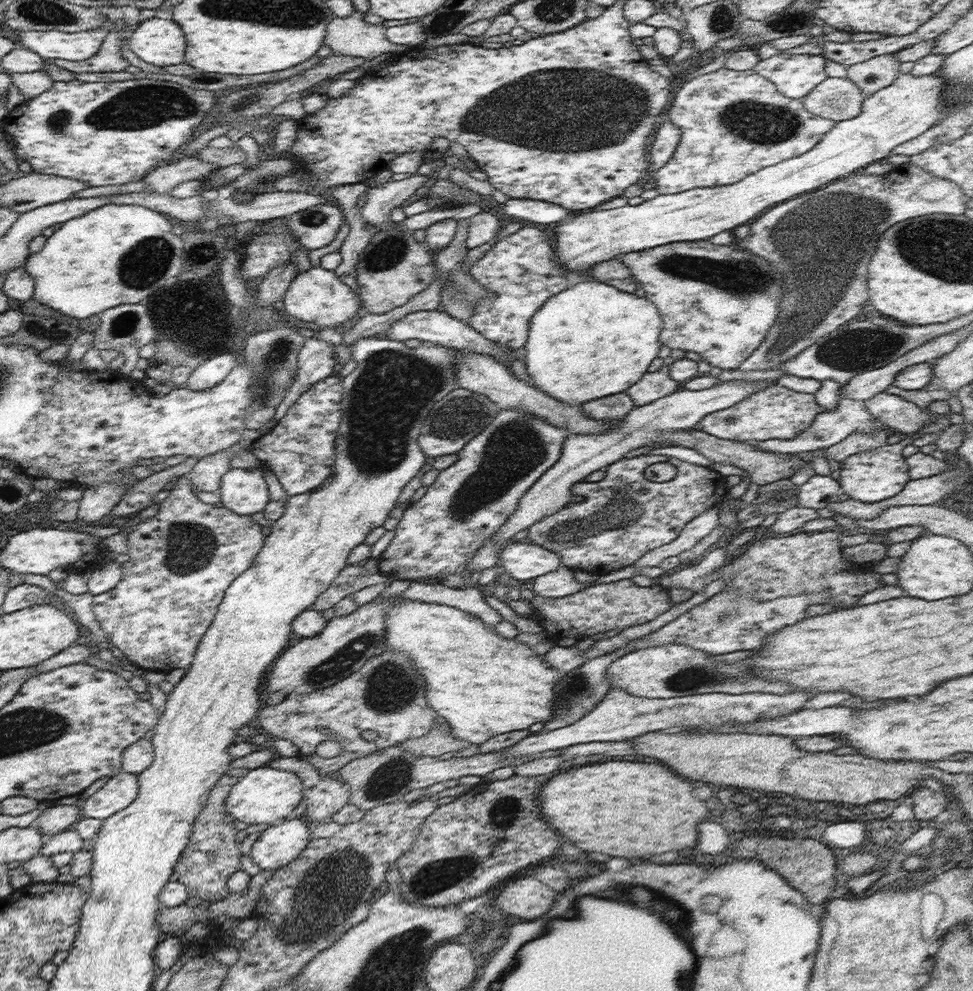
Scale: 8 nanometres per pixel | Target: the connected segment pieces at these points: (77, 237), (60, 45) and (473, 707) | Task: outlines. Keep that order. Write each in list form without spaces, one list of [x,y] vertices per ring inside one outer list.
[[[106,203],[99,206],[95,210],[81,215],[77,218],[68,219],[62,223],[62,226],[55,230],[50,238],[46,239],[43,249],[37,253],[30,253],[27,261],[25,262],[26,270],[32,275],[34,279],[34,292],[33,298],[37,300],[38,304],[44,304],[44,306],[50,306],[66,316],[72,316],[72,318],[90,318],[93,314],[98,314],[108,310],[109,308],[122,305],[122,304],[138,304],[142,298],[150,296],[156,288],[160,286],[166,286],[166,284],[174,284],[176,282],[176,276],[180,274],[182,270],[181,256],[183,254],[183,240],[172,233],[172,223],[159,211],[148,209],[145,206],[137,204],[114,204]]]
[[[108,26],[84,32],[24,31],[18,38],[18,45],[39,54],[43,59],[64,59],[80,62],[98,52],[104,37],[109,33]]]
[[[401,599],[386,613],[385,640],[396,652],[412,658],[416,670],[428,682],[426,700],[452,724],[452,734],[472,744],[482,744],[493,736],[526,730],[534,722],[546,722],[552,716],[552,702],[556,698],[554,686],[560,674],[554,672],[542,656],[522,642],[496,636],[494,628],[482,626],[482,620],[464,610],[440,603]]]

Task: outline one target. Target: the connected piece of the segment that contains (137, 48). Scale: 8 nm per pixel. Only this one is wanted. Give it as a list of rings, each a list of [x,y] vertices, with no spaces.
[[[142,19],[128,37],[128,46],[138,58],[156,67],[184,63],[187,42],[174,19]]]

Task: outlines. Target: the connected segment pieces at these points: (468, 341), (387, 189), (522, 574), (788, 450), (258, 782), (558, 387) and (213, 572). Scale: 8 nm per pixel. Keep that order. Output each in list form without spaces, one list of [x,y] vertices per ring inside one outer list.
[[[434,309],[411,312],[410,314],[403,316],[400,320],[394,322],[385,333],[388,338],[403,343],[406,342],[406,340],[410,340],[410,338],[416,338],[416,340],[421,340],[427,344],[436,343],[437,345],[452,347],[455,349],[468,349],[478,354],[486,354],[494,358],[496,357],[497,360],[504,360],[506,358],[506,353],[502,351],[503,348],[482,336],[477,330],[474,330],[469,326],[468,323],[450,316],[446,311],[439,312]]]
[[[416,173],[400,181],[388,181],[378,187],[369,187],[366,192],[366,205],[360,208],[362,218],[367,223],[377,226],[379,230],[391,229],[396,226],[390,220],[392,210],[404,204],[426,180],[426,175]]]
[[[523,540],[506,544],[499,560],[501,569],[520,581],[535,579],[562,566],[561,558],[555,552]]]
[[[843,398],[837,404],[834,411],[825,411],[816,415],[814,422],[810,428],[806,428],[804,432],[800,432],[794,440],[780,440],[776,438],[770,438],[770,440],[764,440],[762,442],[756,442],[756,448],[758,450],[766,450],[775,452],[778,454],[794,455],[798,452],[812,452],[816,450],[826,450],[830,446],[842,442],[844,438],[848,438],[852,432],[860,433],[876,433],[884,426],[880,425],[874,419],[874,416],[870,415],[866,411],[864,400],[852,400],[851,398]]]
[[[264,765],[263,767],[250,769],[230,789],[226,798],[227,813],[235,818],[235,822],[242,821],[248,825],[270,824],[277,819],[285,818],[300,805],[303,797],[303,784],[297,774],[286,770],[279,770]]]
[[[600,281],[580,282],[548,298],[538,309],[538,312],[532,316],[529,324],[528,338],[524,346],[524,350],[526,351],[525,367],[530,375],[529,377],[532,378],[532,382],[534,382],[542,392],[546,392],[548,396],[552,396],[552,398],[556,398],[556,400],[560,400],[560,402],[572,402],[572,400],[576,400],[576,402],[581,405],[584,402],[590,402],[594,399],[624,392],[636,384],[636,382],[648,372],[652,360],[658,356],[658,348],[660,348],[658,336],[660,336],[660,330],[662,330],[662,318],[660,318],[656,306],[654,306],[652,302],[648,302],[646,298],[638,298],[636,294],[620,292],[620,290],[616,290],[615,287]]]
[[[187,475],[180,476],[177,479],[175,488],[170,490],[170,496],[165,501],[159,503],[157,514],[138,523],[133,527],[133,531],[127,534],[127,554],[130,555],[130,560],[121,566],[122,578],[120,582],[112,590],[93,596],[93,613],[98,619],[104,634],[108,636],[109,642],[111,642],[110,646],[120,648],[128,660],[140,665],[145,670],[164,673],[170,672],[174,668],[189,668],[194,654],[196,654],[198,643],[204,634],[208,632],[211,622],[215,619],[218,605],[224,598],[225,590],[232,584],[235,578],[238,578],[238,576],[253,565],[256,556],[264,547],[266,538],[262,533],[262,526],[252,521],[250,516],[233,513],[229,508],[221,505],[206,504],[206,502],[200,501],[196,494],[192,492],[191,481]]]

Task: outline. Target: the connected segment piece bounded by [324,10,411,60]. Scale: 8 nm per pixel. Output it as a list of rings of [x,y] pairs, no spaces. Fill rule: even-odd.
[[[354,10],[347,17],[332,17],[326,29],[324,45],[332,54],[361,56],[371,60],[385,52],[403,54],[411,46],[390,42],[385,35],[385,27],[380,24],[368,24],[363,14]]]

